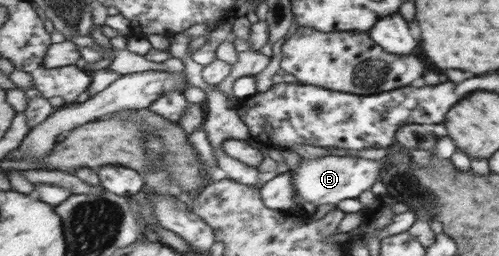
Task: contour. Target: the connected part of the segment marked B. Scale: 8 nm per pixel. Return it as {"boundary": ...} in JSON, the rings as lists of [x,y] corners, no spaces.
{"boundary":[[[353,154],[344,156],[326,155],[319,158],[302,158],[299,168],[292,173],[294,187],[296,188],[296,206],[302,209],[307,202],[317,206],[332,204],[335,206],[345,198],[357,198],[363,192],[371,190],[373,184],[380,181],[381,170],[385,164],[382,160],[369,160],[355,157]]]}

